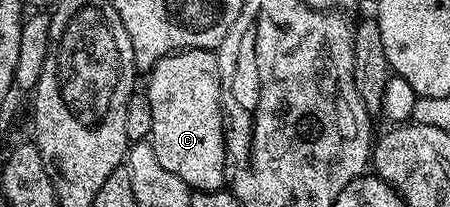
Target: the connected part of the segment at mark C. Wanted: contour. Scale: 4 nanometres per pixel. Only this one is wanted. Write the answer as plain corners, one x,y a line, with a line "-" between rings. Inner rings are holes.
181,49
179,53
170,53
164,59
160,59
155,63
153,69
149,70
148,77
150,82
144,86
144,92
148,103
152,103
152,131
148,138
151,145
156,151
156,159
160,159
160,164
166,170
172,171
172,175
180,175
180,179
184,179
184,183
188,183
191,190
212,191
213,189
221,189
227,184
228,169
226,173
226,137
222,134
222,121
224,122
224,94
222,92
222,80
220,79
220,67
218,66
217,52
209,49

